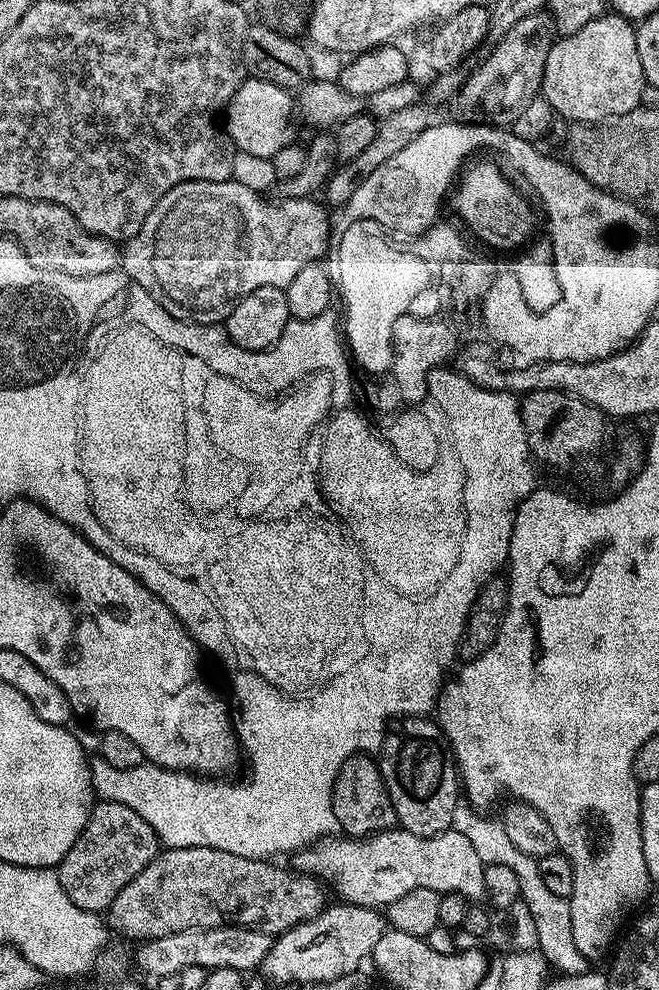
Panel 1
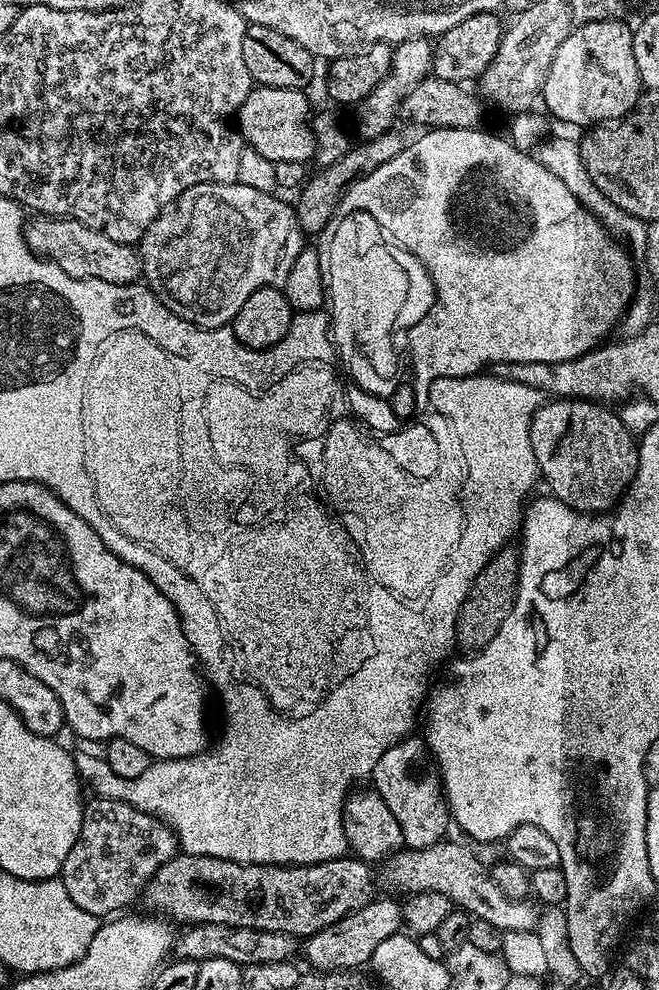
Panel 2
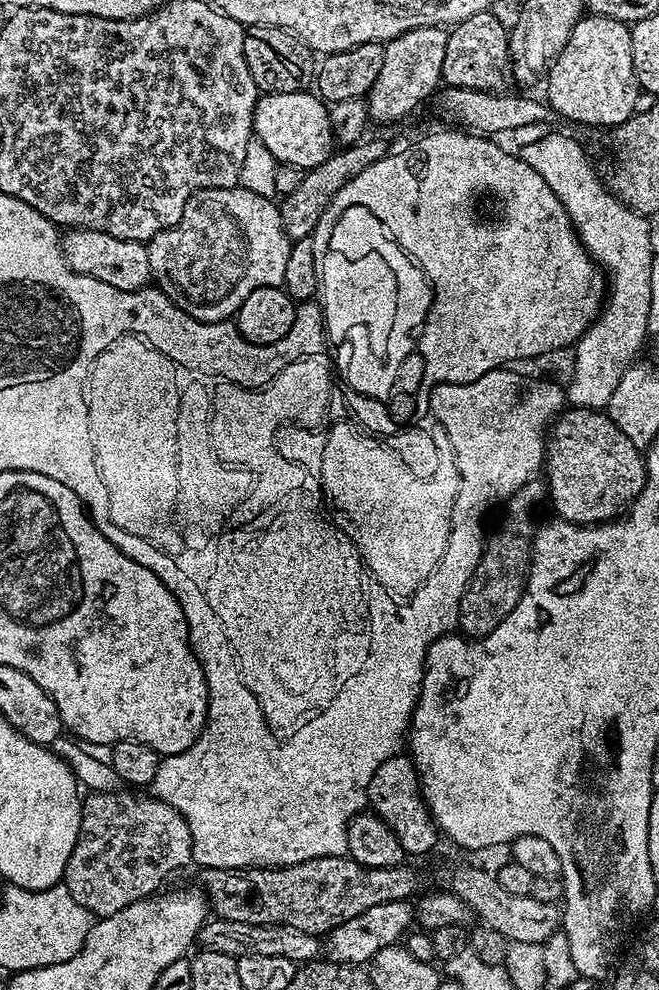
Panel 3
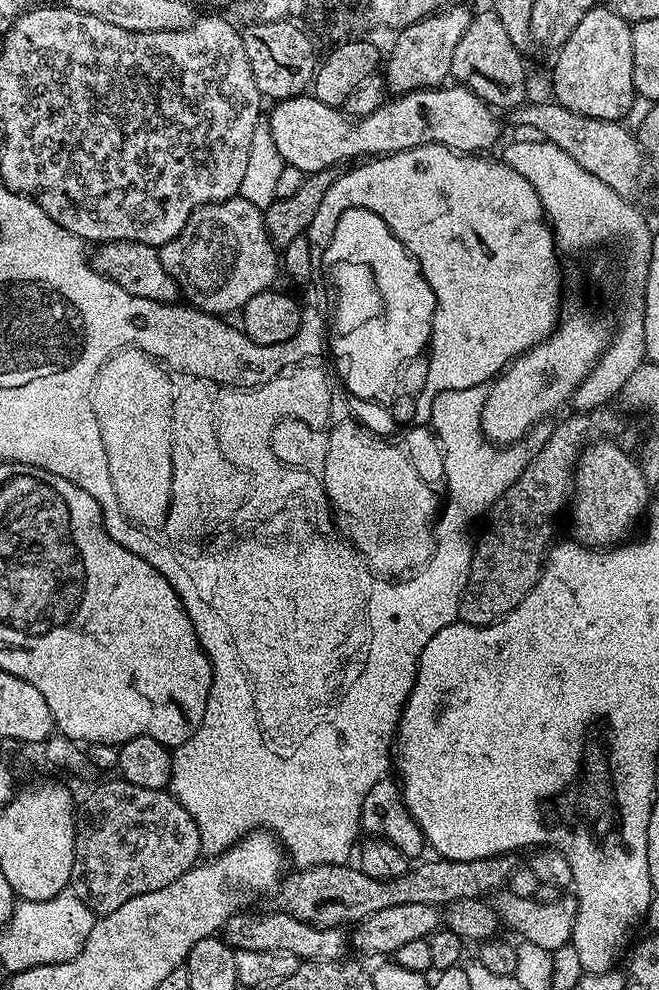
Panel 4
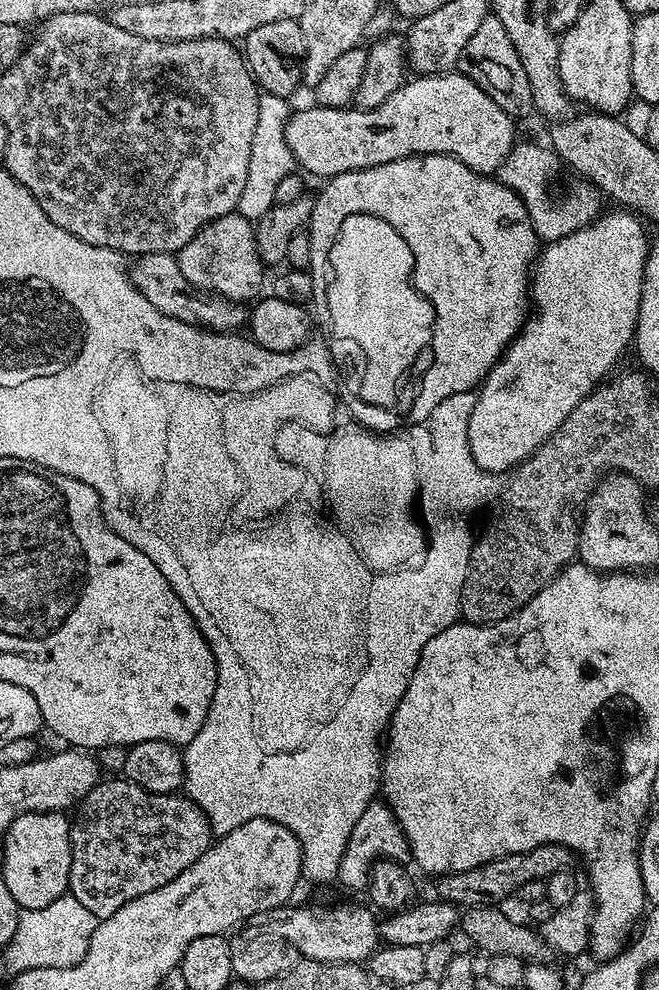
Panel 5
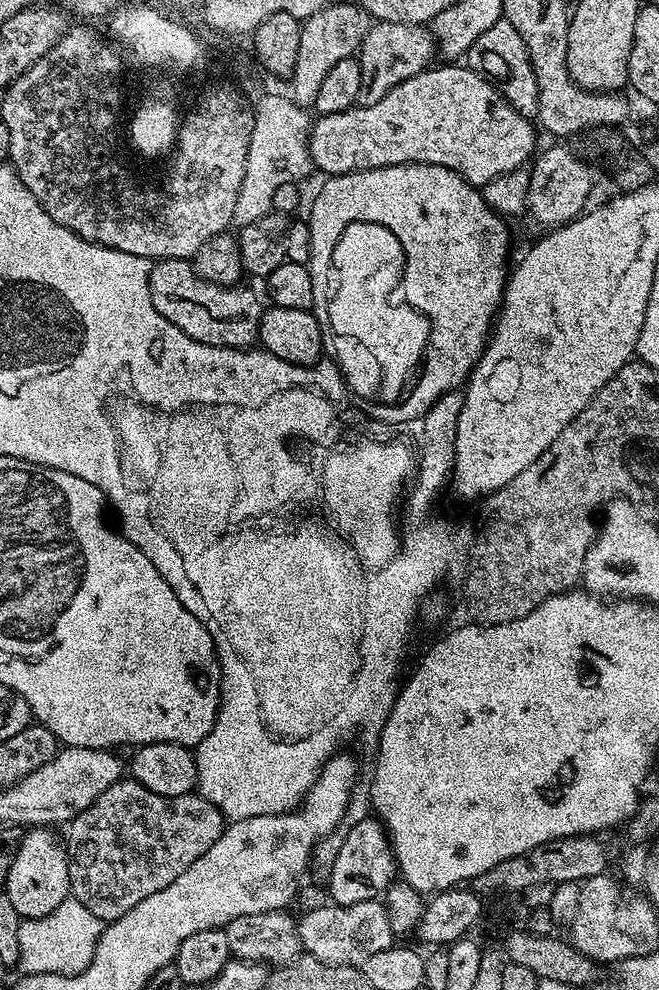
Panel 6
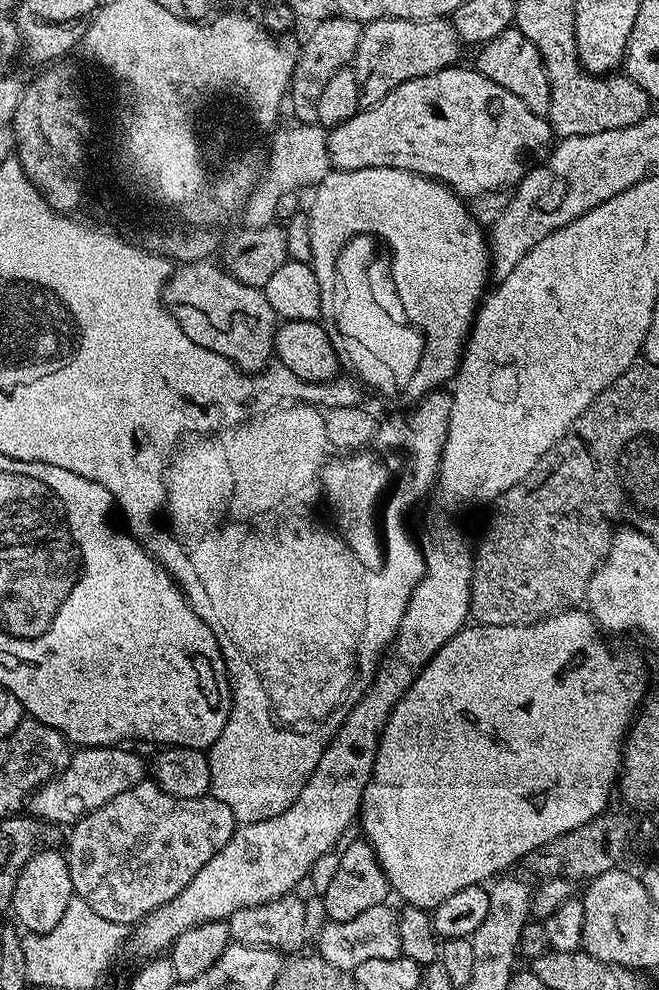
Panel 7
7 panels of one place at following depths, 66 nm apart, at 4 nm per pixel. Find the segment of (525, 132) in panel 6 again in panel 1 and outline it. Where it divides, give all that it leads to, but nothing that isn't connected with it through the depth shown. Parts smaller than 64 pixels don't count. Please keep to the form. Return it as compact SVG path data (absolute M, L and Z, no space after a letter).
M248 78L228 103L226 131L237 152L271 160L274 154L278 154L278 150L282 150L293 139L292 114L294 118L294 96L289 89L274 86L274 82Z

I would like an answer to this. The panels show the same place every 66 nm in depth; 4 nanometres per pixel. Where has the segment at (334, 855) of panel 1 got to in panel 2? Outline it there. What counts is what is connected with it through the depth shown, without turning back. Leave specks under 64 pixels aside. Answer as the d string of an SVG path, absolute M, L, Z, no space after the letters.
M441 842L429 848L408 848L393 854L387 861L388 869L384 872L384 880L396 892L411 894L414 892L433 892L446 894L457 909L463 910L477 920L490 922L501 934L514 930L533 931L536 927L538 908L528 900L511 900L498 890L492 880L492 873L467 848L469 845L448 844Z

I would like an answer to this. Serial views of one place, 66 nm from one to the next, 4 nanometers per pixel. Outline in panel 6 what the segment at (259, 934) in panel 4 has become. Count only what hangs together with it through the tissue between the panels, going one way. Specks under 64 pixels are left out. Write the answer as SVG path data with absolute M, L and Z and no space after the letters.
M379 899L354 902L354 906L324 902L321 908L312 908L304 917L299 917L296 933L300 936L301 949L307 955L342 966L363 966L366 958L394 944L388 911Z

